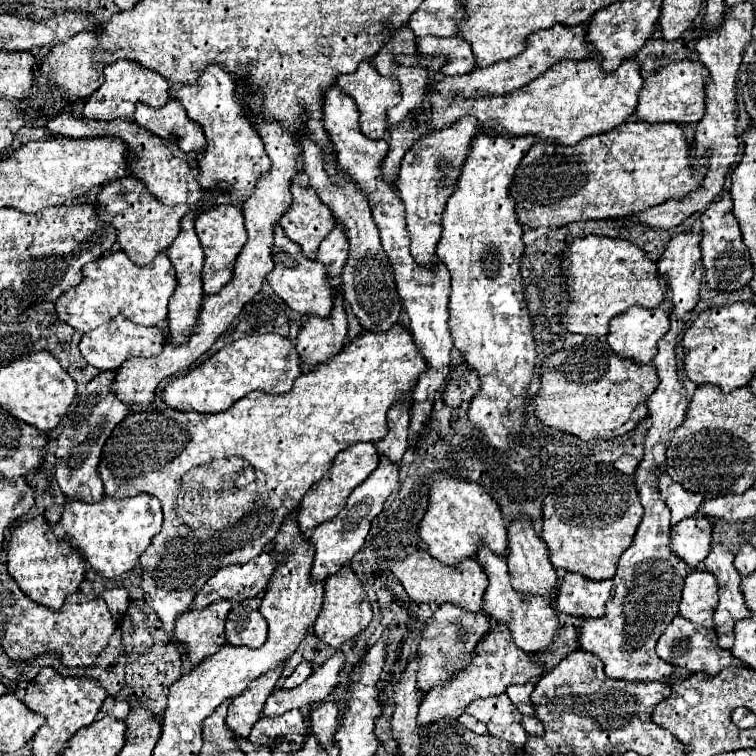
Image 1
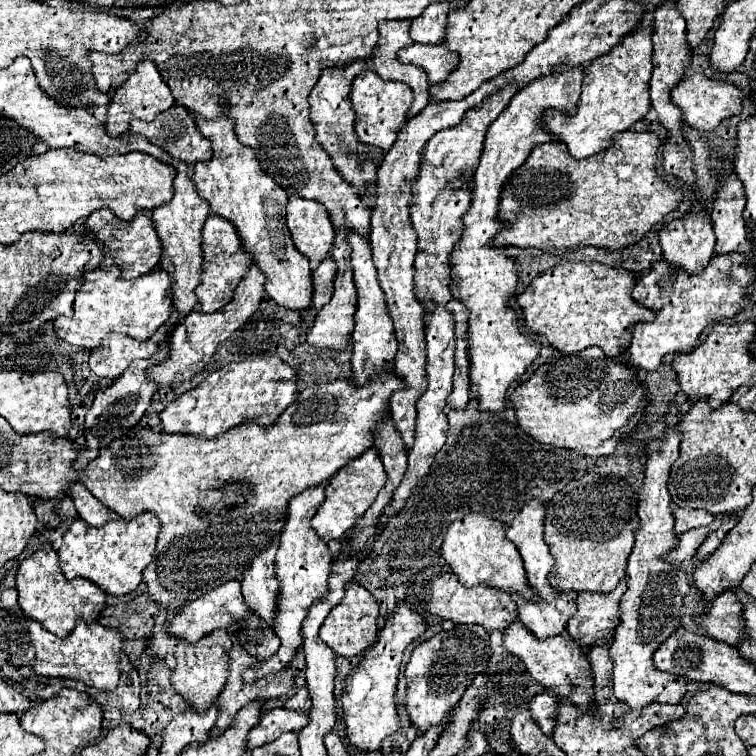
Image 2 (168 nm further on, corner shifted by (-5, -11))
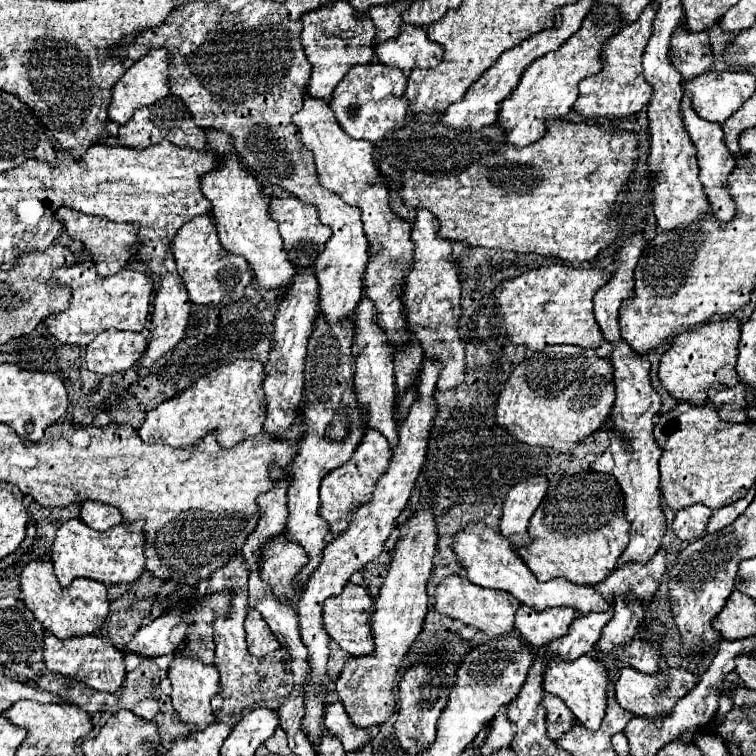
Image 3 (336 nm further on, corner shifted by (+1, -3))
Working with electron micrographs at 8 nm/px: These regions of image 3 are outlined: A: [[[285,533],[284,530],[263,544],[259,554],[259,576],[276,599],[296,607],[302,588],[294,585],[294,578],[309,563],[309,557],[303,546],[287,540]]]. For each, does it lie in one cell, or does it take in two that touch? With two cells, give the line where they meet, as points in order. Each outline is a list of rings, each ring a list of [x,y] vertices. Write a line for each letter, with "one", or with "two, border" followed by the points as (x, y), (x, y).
A: one

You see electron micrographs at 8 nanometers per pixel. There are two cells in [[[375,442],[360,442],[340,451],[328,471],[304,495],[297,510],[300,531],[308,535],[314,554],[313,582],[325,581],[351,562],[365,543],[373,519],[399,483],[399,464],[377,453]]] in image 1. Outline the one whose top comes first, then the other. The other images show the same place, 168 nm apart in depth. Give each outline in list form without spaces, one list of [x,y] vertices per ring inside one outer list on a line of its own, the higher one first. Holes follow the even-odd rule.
[[[375,442],[356,443],[336,454],[328,471],[324,473],[322,479],[317,481],[311,490],[308,490],[308,493],[304,495],[300,502],[299,510],[296,511],[297,521],[302,533],[310,535],[318,525],[334,519],[346,506],[348,496],[352,494],[352,491],[358,485],[364,483],[368,476],[376,470],[381,455],[377,453],[375,444]]]
[[[380,456],[376,470],[348,496],[346,506],[331,521],[321,523],[308,535],[314,554],[311,574],[313,582],[325,581],[351,562],[365,543],[373,519],[384,509],[385,501],[399,483],[399,464],[392,464],[388,457]]]

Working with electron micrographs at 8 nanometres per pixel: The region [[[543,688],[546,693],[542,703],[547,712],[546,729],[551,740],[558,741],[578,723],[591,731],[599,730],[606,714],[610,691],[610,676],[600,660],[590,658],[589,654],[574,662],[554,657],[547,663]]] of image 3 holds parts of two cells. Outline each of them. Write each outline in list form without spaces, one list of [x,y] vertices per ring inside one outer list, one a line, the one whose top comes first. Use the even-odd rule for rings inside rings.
[[[583,655],[574,662],[554,657],[547,663],[545,669],[543,688],[546,693],[554,694],[563,700],[571,709],[575,719],[591,731],[599,730],[608,705],[608,692],[610,691],[610,676],[600,663],[600,660]]]
[[[545,693],[542,703],[547,712],[546,729],[551,740],[558,741],[563,734],[570,732],[575,724],[578,724],[567,704],[554,694]]]

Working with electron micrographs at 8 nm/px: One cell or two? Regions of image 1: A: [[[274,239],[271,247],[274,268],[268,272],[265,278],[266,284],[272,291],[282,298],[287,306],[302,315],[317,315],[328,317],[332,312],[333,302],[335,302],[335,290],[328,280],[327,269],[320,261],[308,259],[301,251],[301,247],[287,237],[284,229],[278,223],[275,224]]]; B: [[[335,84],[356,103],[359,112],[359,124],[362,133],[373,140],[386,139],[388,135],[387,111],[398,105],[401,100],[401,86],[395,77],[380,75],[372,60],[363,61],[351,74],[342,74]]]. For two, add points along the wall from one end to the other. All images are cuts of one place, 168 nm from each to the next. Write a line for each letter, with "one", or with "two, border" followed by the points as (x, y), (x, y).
A: one
B: one

